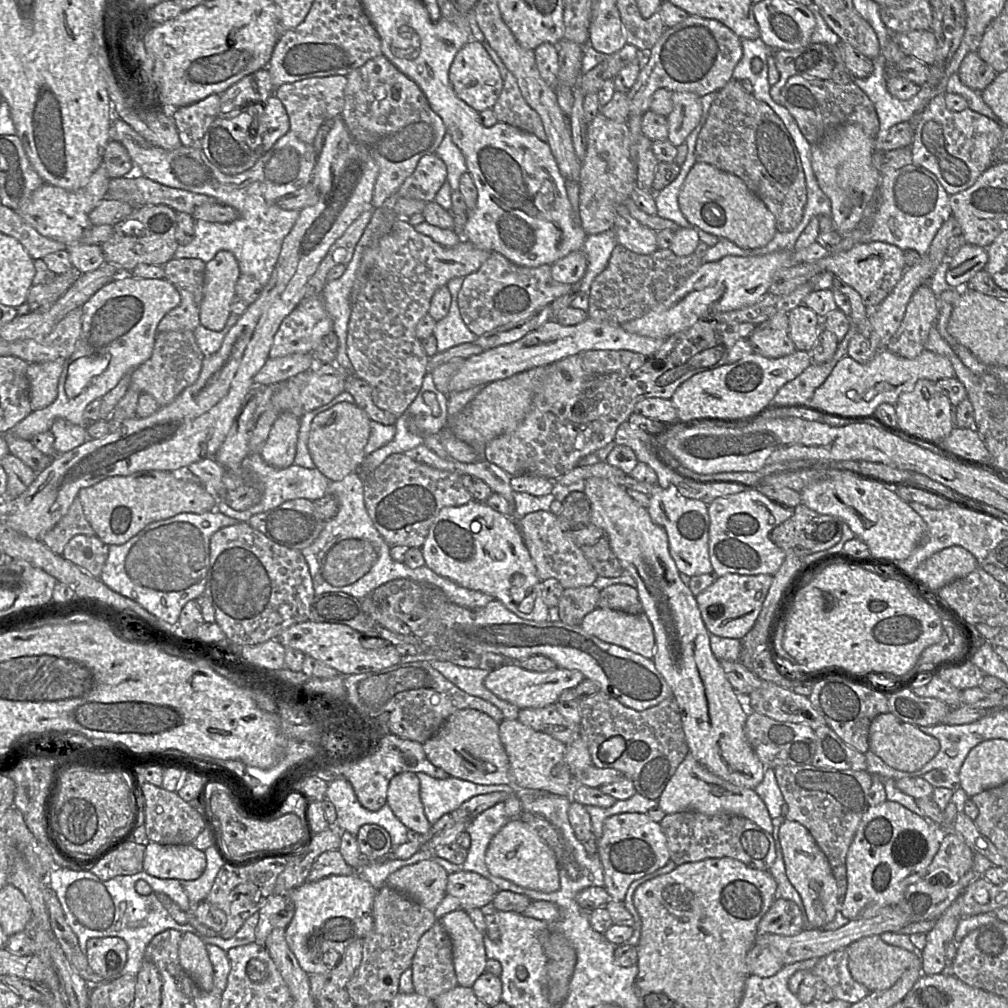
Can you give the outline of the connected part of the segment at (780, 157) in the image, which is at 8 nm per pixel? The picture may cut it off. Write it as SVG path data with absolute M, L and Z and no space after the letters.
M731 79L713 101L695 146L696 162L711 164L741 178L775 217L778 232L794 230L807 203L807 185L801 157L781 118L765 102Z

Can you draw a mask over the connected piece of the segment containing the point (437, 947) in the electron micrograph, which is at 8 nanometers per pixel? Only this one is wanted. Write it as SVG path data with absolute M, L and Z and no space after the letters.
M440 920L420 938L411 969L414 992L432 1000L458 986L452 942Z

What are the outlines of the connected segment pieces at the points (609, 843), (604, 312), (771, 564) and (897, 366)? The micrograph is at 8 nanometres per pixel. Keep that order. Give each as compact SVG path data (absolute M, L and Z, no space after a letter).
M625 812L605 819L597 848L603 867L604 887L610 899L620 903L623 903L633 881L664 867L670 860L666 836L660 824L647 813Z
M618 244L612 251L607 267L590 286L587 315L616 324L642 317L666 300L704 263L704 258L694 253L680 257L670 249L658 249L650 255L639 255Z
M754 490L715 498L708 505L709 558L713 572L718 577L726 574L774 575L786 554L771 541L769 534L793 512L794 508L774 502Z
M885 349L877 352L865 364L858 363L846 355L836 363L824 383L815 390L809 404L827 412L846 416L871 417L880 404L895 405L899 395L912 390L918 380L937 382L954 377L955 370L951 361L928 350L923 350L914 359L908 359Z

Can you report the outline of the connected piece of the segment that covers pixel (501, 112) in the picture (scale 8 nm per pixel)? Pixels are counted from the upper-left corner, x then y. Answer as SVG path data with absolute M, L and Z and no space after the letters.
M484 41L484 45L498 69L503 74L506 74L502 92L492 108L498 122L533 134L541 141L547 143L547 135L542 120L523 98L517 79L507 70L496 51L490 47L487 41Z

